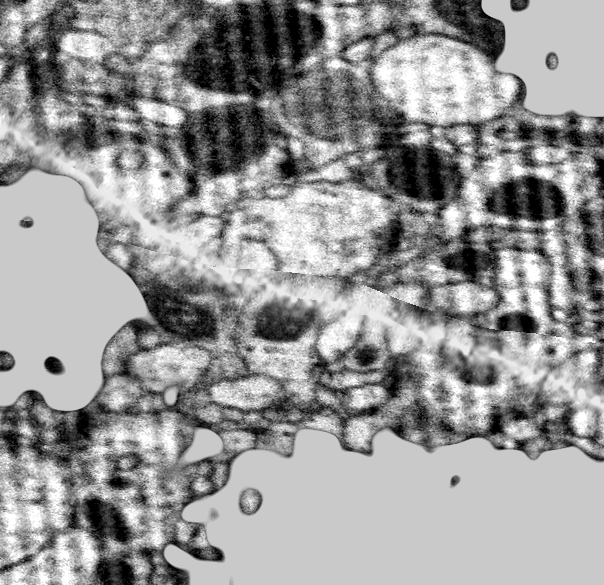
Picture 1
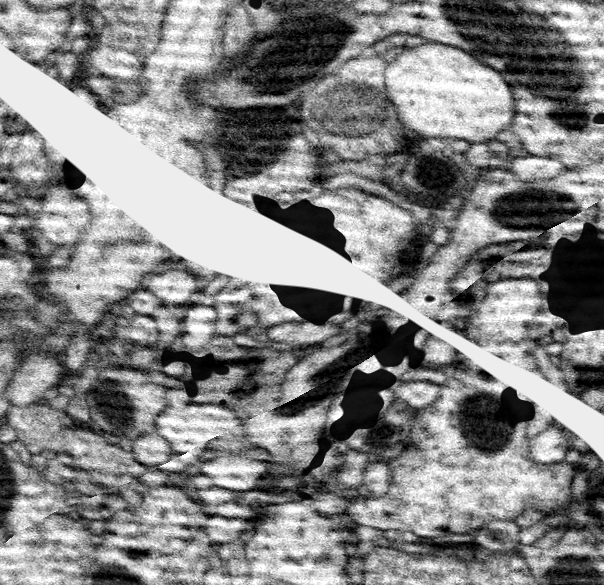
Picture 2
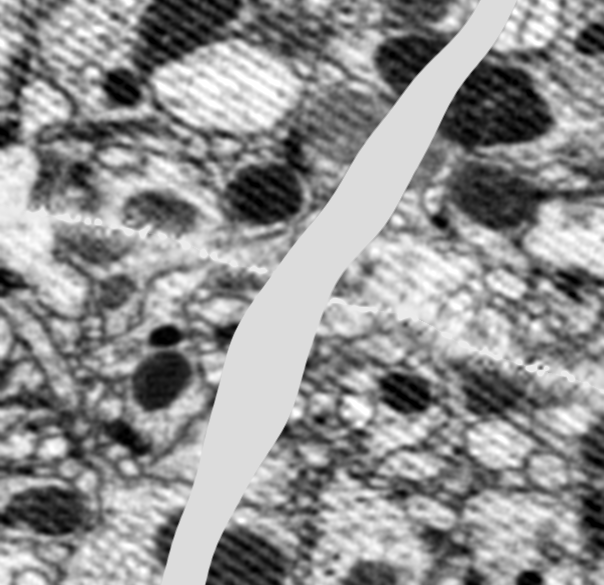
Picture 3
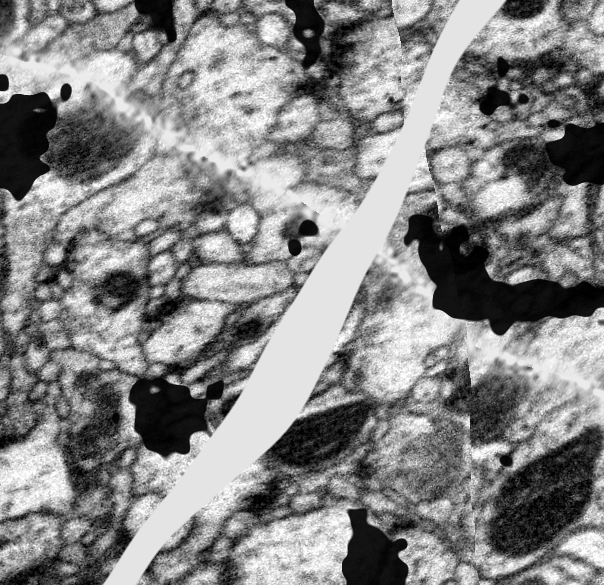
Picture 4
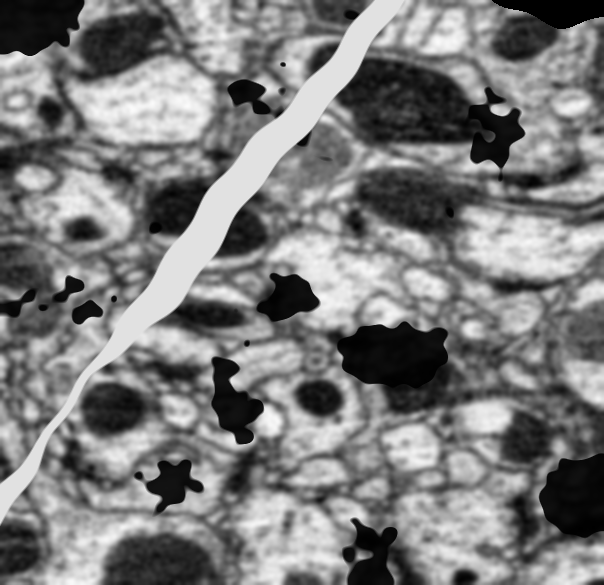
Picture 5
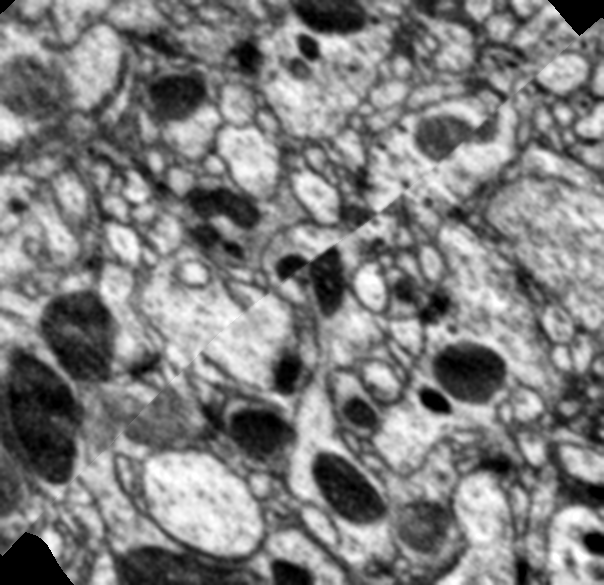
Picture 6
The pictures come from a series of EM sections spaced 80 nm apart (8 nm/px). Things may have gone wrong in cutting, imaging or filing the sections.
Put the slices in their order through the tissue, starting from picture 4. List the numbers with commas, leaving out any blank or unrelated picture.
4, 5, 3, 1, 6, 2

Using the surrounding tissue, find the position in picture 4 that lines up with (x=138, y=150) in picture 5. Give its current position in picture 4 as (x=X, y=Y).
(x=290, y=508)

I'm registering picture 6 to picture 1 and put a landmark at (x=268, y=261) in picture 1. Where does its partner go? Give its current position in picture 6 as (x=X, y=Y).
(x=197, y=283)

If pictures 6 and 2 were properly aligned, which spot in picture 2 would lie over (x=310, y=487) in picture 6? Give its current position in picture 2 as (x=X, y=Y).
(x=514, y=184)

